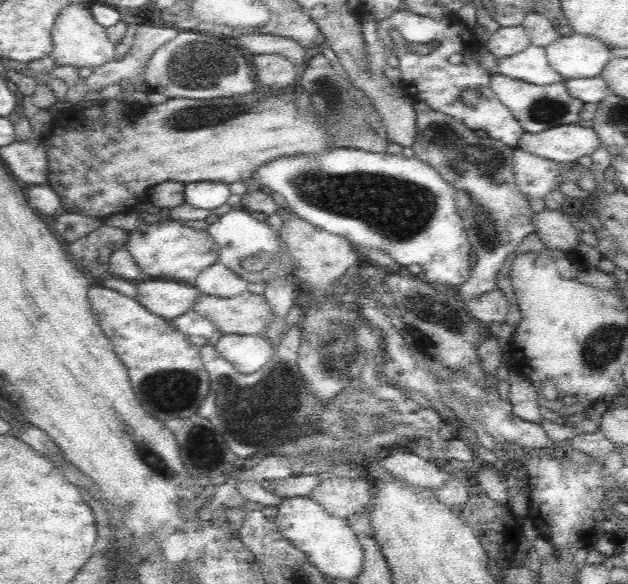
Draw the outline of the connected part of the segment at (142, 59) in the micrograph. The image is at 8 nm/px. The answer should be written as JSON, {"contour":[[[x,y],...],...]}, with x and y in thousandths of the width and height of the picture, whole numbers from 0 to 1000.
{"contour":[[[223,43],[205,89],[194,101],[172,104],[146,116],[146,127],[135,135],[143,163],[150,164],[166,149],[191,144],[194,139],[202,139],[213,147],[229,144],[231,132],[226,123],[242,91],[277,67],[283,55],[271,46]]]}

